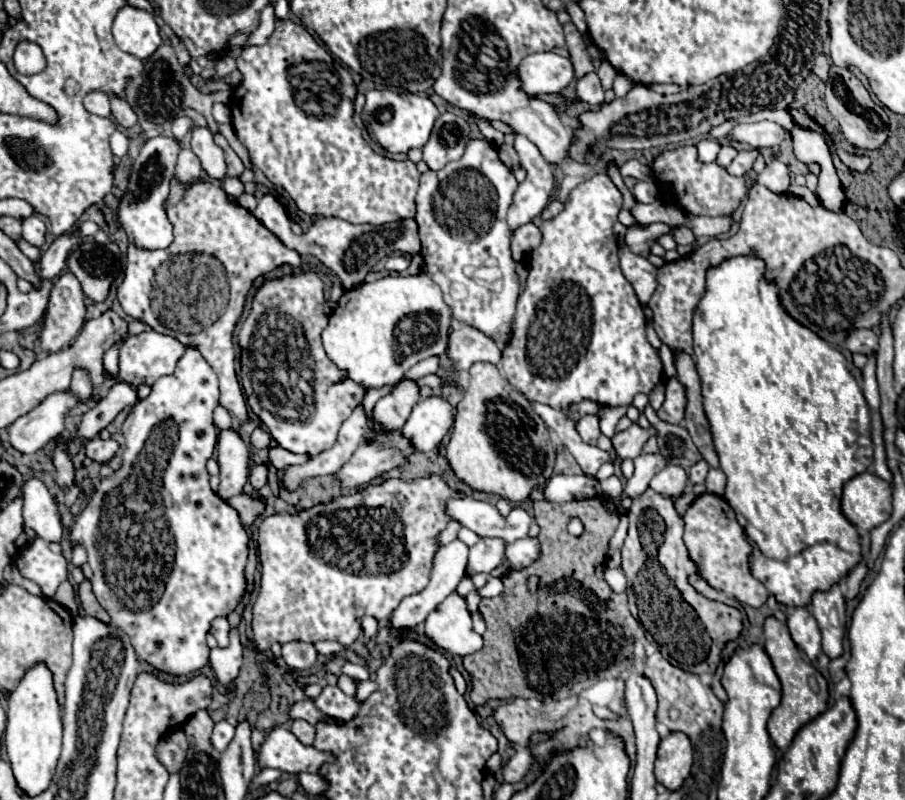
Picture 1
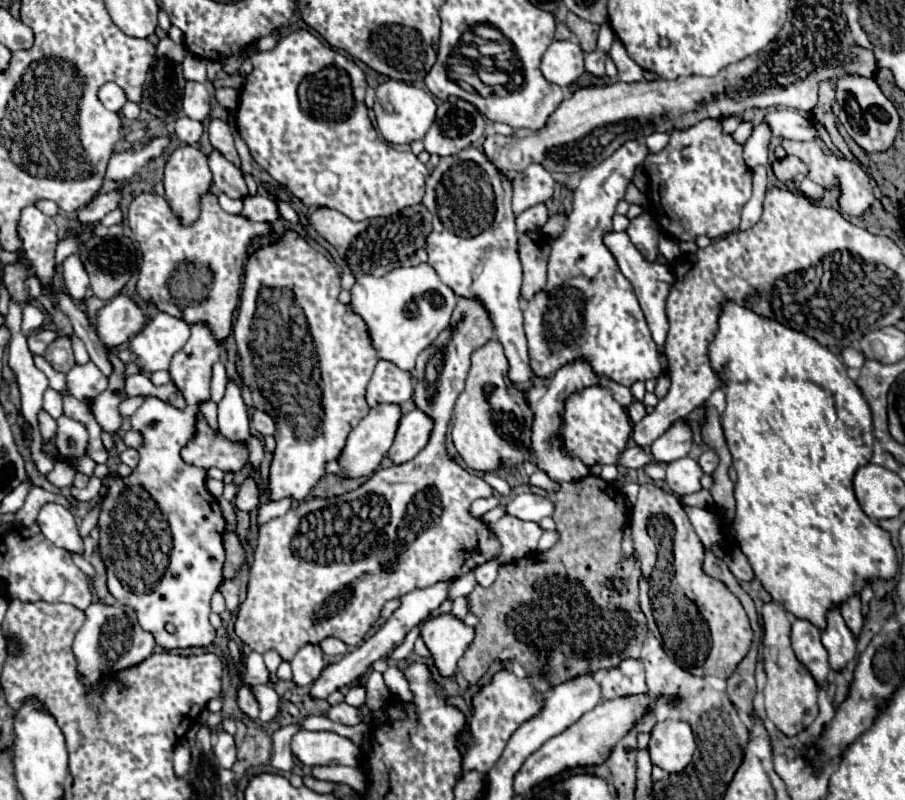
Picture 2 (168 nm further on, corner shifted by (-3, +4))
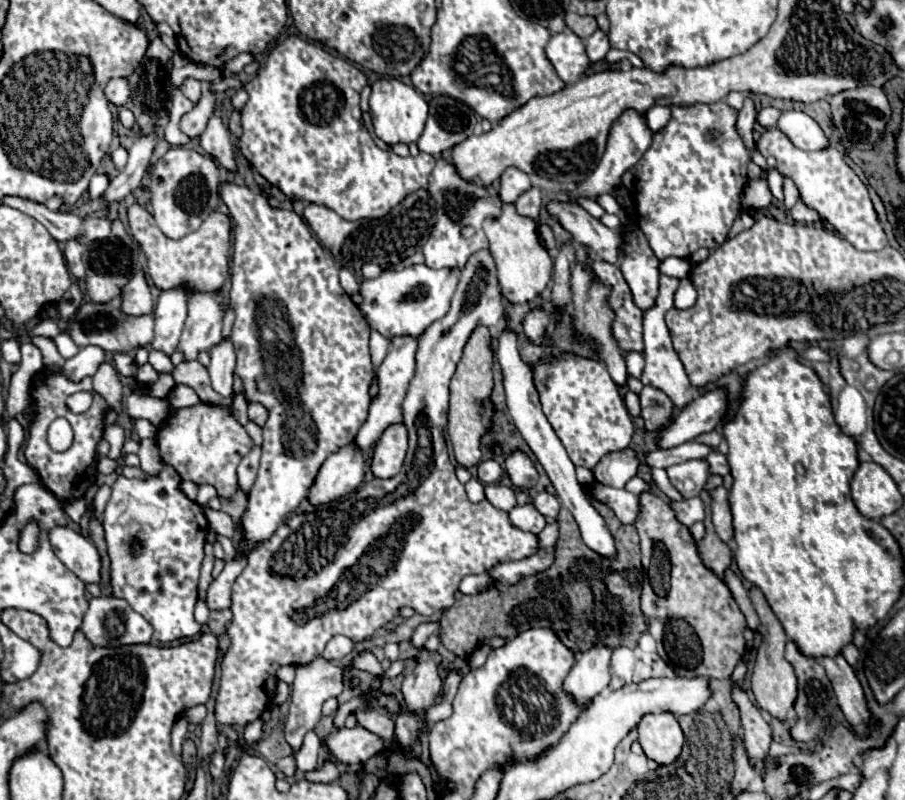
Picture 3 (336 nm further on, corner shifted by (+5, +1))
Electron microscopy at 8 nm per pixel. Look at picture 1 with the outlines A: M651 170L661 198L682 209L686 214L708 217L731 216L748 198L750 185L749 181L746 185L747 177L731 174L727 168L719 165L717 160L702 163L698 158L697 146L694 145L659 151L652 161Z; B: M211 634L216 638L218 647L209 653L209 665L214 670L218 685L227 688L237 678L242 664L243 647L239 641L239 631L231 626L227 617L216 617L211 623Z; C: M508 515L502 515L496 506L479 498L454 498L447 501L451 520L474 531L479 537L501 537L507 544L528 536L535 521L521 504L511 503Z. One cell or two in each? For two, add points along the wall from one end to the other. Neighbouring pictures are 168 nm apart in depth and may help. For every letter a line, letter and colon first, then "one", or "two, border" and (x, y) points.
A: one
B: two, border (231, 626), (228, 632), (228, 645), (224, 647), (218, 646)
C: one

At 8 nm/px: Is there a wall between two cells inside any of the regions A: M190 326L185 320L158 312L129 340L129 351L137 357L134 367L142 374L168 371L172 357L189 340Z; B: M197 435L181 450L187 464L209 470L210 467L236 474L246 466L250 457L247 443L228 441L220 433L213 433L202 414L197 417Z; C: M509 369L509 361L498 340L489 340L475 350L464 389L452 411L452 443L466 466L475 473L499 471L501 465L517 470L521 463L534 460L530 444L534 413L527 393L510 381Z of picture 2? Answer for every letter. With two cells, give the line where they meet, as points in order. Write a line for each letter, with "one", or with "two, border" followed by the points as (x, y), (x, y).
A: one
B: one
C: one

